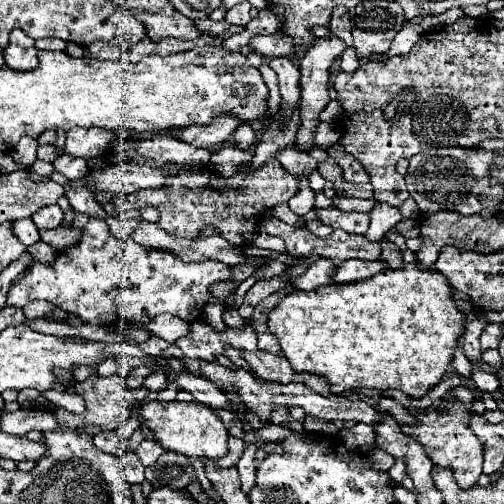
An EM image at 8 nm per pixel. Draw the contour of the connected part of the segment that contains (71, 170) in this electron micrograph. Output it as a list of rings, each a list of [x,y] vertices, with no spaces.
[[[62,155],[54,161],[54,169],[58,173],[62,173],[66,179],[80,179],[86,175],[88,171],[88,163],[84,159],[78,159],[78,157],[70,157],[70,155]]]

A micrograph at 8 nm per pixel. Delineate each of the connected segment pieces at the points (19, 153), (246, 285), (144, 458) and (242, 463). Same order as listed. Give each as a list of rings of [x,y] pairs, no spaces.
[[[28,135],[22,137],[18,141],[18,145],[14,147],[14,151],[10,153],[10,157],[22,165],[22,167],[30,167],[34,161],[36,161],[36,151],[38,151],[38,141],[36,139],[30,139]]]
[[[250,276],[248,279],[243,281],[236,290],[237,296],[236,296],[236,301],[234,302],[234,305],[232,305],[232,307],[229,307],[228,309],[238,310],[243,303],[245,294],[254,285],[255,282],[256,282],[256,278],[254,276]]]
[[[142,441],[140,443],[140,447],[136,449],[136,453],[138,453],[138,457],[140,457],[140,461],[144,463],[144,465],[150,465],[150,463],[154,463],[154,461],[150,461],[148,457],[160,457],[162,453],[164,453],[164,449],[162,449],[162,445],[160,443],[154,443],[154,441]]]
[[[258,443],[251,444],[244,450],[244,457],[238,462],[238,474],[241,481],[241,490],[248,494],[255,484],[255,452],[260,447]]]

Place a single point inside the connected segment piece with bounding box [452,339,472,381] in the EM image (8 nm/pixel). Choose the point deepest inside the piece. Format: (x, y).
(460, 363)

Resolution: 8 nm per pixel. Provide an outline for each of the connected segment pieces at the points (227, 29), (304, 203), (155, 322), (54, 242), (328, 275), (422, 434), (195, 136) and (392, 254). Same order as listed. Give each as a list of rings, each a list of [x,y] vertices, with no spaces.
[[[202,19],[202,21],[196,21],[196,27],[200,31],[208,31],[208,33],[212,33],[216,37],[222,37],[222,39],[226,39],[226,37],[230,37],[234,33],[242,33],[244,31],[244,27],[230,27],[230,23],[226,23],[224,19],[222,21]]]
[[[296,175],[296,179],[298,179],[298,183],[302,183],[302,187],[298,187],[298,193],[288,201],[288,205],[296,215],[306,215],[314,207],[316,193],[310,189],[306,175]]]
[[[158,315],[144,327],[150,329],[152,335],[158,335],[166,339],[168,343],[174,343],[178,337],[188,335],[188,329],[190,329],[190,325],[184,319],[174,317],[174,315]]]
[[[58,227],[58,229],[44,229],[40,231],[42,233],[42,241],[52,245],[54,249],[62,251],[74,243],[78,243],[78,239],[82,237],[82,229],[78,227]]]
[[[318,259],[308,267],[308,271],[302,277],[292,279],[292,283],[296,289],[310,291],[310,289],[316,289],[320,285],[332,283],[332,277],[336,271],[338,271],[338,267],[330,259]]]
[[[448,399],[446,401],[446,413],[440,413],[436,407],[430,407],[422,413],[418,413],[418,423],[416,425],[402,425],[402,431],[416,439],[426,455],[440,467],[452,469],[458,485],[462,489],[470,489],[476,485],[478,477],[482,475],[482,443],[470,429],[470,413],[468,409],[456,401]]]
[[[218,115],[218,119],[214,119],[214,123],[202,127],[202,125],[194,125],[194,127],[186,127],[182,131],[182,141],[192,143],[194,147],[214,147],[218,143],[226,143],[232,139],[232,133],[236,131],[236,127],[242,123],[242,119],[234,119],[232,115]]]
[[[382,240],[382,261],[388,261],[388,265],[392,269],[400,269],[402,267],[402,253],[400,253],[400,248],[388,241]]]

